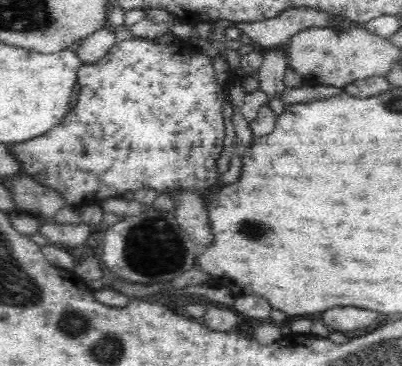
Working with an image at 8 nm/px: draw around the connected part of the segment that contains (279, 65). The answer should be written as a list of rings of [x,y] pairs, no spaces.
[[[275,47],[265,55],[261,66],[255,73],[260,83],[260,89],[268,97],[268,106],[275,112],[275,115],[283,115],[287,105],[281,100],[281,93],[286,88],[283,82],[283,75],[288,68],[288,55],[286,47]]]

